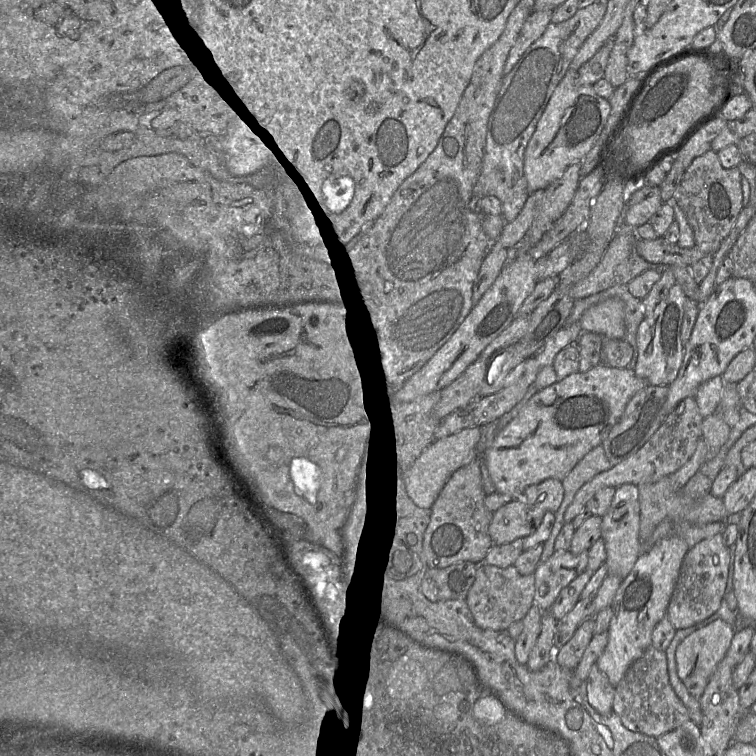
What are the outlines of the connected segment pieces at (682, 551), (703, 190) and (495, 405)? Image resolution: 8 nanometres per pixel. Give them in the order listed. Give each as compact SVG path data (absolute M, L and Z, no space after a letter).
M678 536L661 539L639 555L630 573L622 580L611 605L613 617L608 628L608 642L597 660L600 670L613 685L623 679L632 663L651 646L652 633L666 615L682 561L689 549L685 540Z
M709 149L686 169L674 195L693 231L695 245L722 241L736 223L743 205L742 175L739 167L722 166L718 153Z
M580 321L571 326L564 326L553 338L547 341L540 350L536 351L531 357L517 365L504 380L504 386L500 390L493 394L479 397L441 419L439 426L434 432L434 441L457 433L464 428L475 426L481 427L510 411L523 399L529 386L534 382L539 370L544 366L553 365L556 355L568 345L577 343L582 332L583 330Z

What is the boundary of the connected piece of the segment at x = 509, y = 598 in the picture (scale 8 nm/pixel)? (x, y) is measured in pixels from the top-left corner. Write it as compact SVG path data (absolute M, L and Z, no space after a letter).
M486 563L477 564L480 565L466 597L474 622L485 630L507 630L514 622L523 620L534 605L534 574L522 575L514 566L500 568Z

